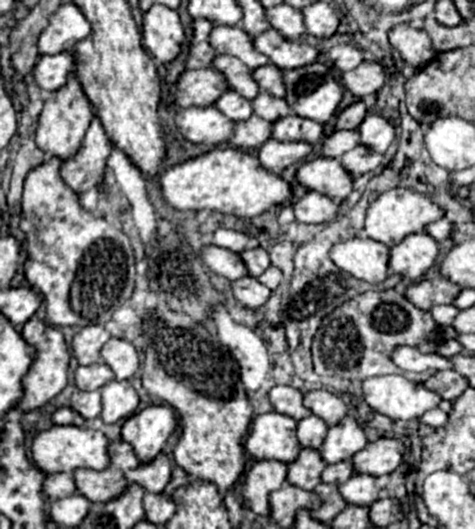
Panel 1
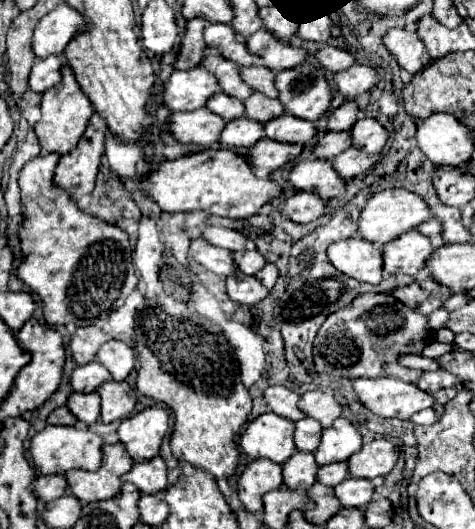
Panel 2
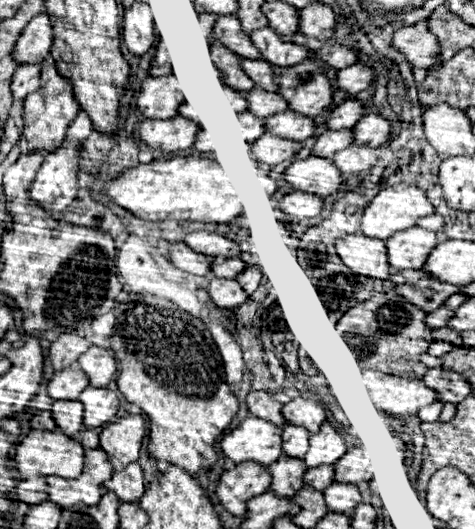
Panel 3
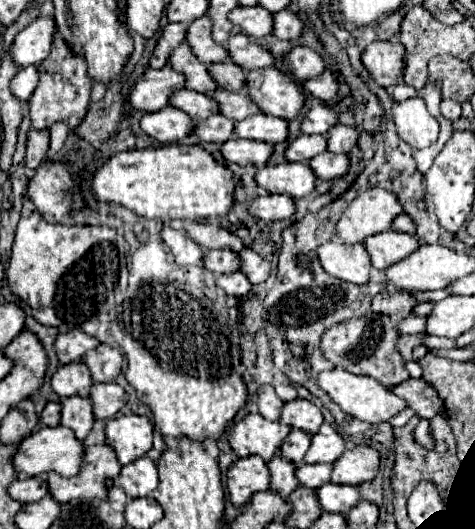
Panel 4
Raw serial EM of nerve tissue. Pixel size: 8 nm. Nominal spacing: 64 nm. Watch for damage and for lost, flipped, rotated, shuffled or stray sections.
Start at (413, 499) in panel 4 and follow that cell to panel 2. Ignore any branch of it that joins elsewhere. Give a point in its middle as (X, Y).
(442, 502)

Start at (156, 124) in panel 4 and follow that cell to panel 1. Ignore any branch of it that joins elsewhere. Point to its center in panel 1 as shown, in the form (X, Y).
(203, 126)

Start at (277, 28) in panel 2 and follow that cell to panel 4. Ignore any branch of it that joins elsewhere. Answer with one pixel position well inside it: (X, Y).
(255, 22)

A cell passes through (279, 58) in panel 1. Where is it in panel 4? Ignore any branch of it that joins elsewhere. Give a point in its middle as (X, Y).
(248, 56)

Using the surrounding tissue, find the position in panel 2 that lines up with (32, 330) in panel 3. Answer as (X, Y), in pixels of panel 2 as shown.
(49, 324)

